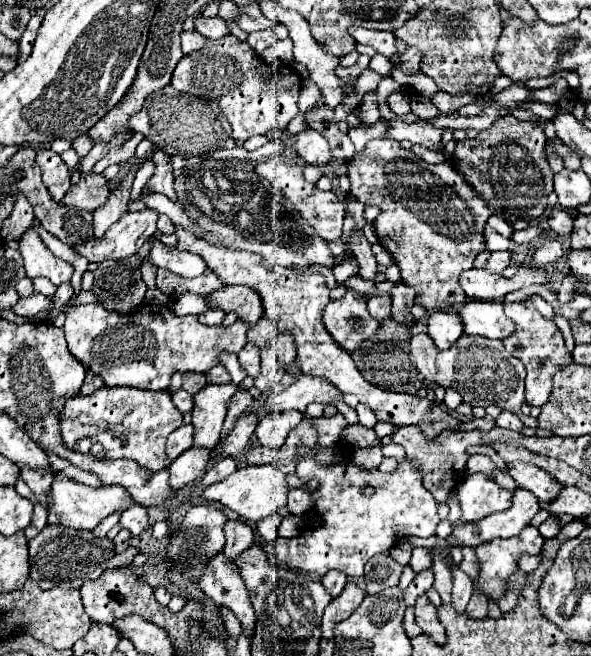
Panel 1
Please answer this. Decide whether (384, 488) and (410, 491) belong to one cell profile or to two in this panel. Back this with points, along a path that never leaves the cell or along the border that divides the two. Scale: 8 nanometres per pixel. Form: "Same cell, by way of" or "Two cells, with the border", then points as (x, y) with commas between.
Same cell, by way of (397, 486)

